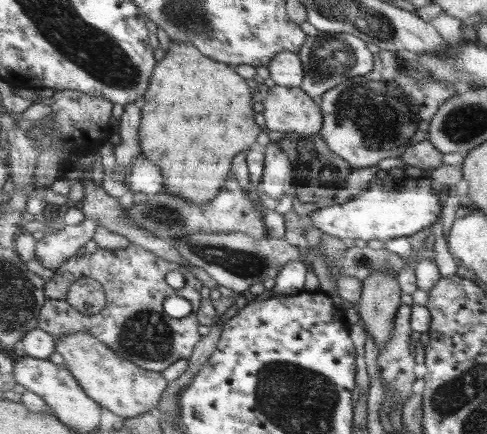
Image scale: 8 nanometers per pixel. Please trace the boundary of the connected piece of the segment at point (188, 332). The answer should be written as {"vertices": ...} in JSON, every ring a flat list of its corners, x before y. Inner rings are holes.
{"vertices":[[134,244,126,249,99,249,92,254,75,255,54,271,54,276,48,282,39,328,54,338,76,331,90,332,96,339,108,344,112,351,124,356,124,359,140,365,140,368,162,373,177,360,189,359,195,352,194,346,202,339,195,314,201,306,202,286,204,284,186,268],[172,271,181,272,186,279,186,285,181,290,174,290,165,282,166,275],[82,278,97,280,105,291,105,308,96,316,83,317,67,302,67,291],[172,294,178,294,191,303,193,310,189,316,178,319,166,316,162,302]]}

